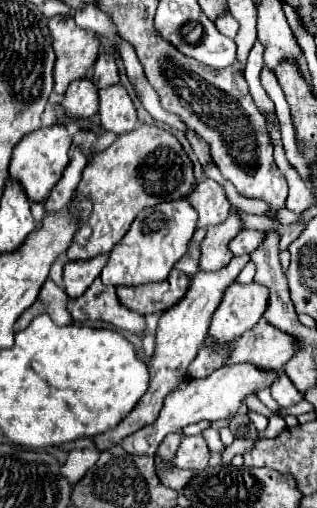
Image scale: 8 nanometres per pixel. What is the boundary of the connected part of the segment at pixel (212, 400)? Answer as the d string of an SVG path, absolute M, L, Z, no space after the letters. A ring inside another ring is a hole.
M228 364L228 366L214 370L208 378L186 380L174 392L170 392L170 396L166 396L164 408L160 410L158 420L154 420L154 424L148 424L148 426L140 428L138 432L126 436L122 446L130 454L154 456L168 432L180 432L186 424L194 424L200 420L214 422L220 418L230 418L238 412L238 408L246 400L246 396L256 394L258 388L268 388L270 384L274 384L276 378L278 378L278 372L258 372L258 368L250 368L250 364Z

